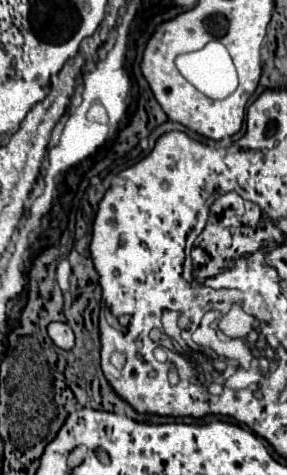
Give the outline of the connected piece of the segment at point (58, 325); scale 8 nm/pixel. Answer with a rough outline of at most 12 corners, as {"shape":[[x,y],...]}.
{"shape":[[63,322],[49,324],[51,340],[71,350],[75,336],[69,324]]}

